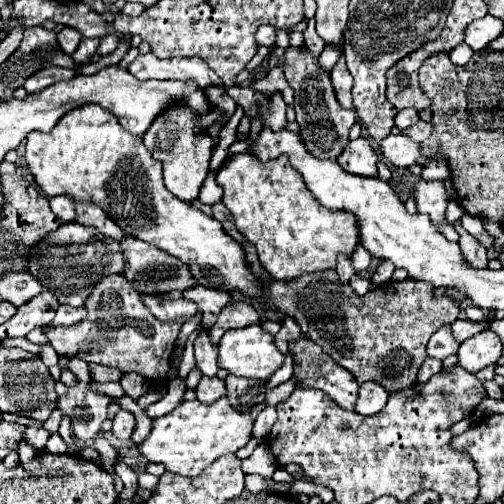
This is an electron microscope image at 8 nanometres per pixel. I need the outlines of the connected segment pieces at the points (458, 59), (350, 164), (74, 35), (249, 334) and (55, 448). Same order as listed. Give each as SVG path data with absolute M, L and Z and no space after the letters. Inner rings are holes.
M462 43L462 45L458 45L458 47L454 47L448 55L450 55L450 61L454 63L454 65L466 65L468 61L470 61L470 57L472 57L472 49L466 45L466 43Z
M364 137L350 141L344 147L344 151L338 155L338 163L346 171L352 171L352 173L364 175L364 177L378 177L376 161L378 161L376 153L374 153L370 141L364 139Z
M64 27L62 31L58 31L56 39L58 39L60 49L62 49L66 55L72 55L72 53L76 51L76 47L78 47L78 43L80 43L82 35L80 35L78 31L72 31L70 27Z
M252 323L242 329L228 329L224 337L218 343L220 355L218 355L218 365L226 369L232 375L238 377L256 377L256 379L268 379L284 361L284 355L274 347L272 337L258 325Z
M53 433L47 441L45 449L53 454L65 454L67 445L58 433Z

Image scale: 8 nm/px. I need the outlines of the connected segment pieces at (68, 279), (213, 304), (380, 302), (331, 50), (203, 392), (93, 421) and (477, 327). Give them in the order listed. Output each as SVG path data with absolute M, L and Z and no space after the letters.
M62 223L52 235L42 237L28 255L26 271L42 283L44 289L52 291L60 303L72 307L82 307L92 287L110 273L122 273L124 261L120 255L118 241L102 235L94 227L84 227L80 223Z
M190 287L184 291L184 297L194 301L202 309L202 327L212 327L220 315L220 311L232 301L232 295L224 291L212 291L208 287Z
M336 271L308 273L292 283L272 281L268 285L268 299L274 307L284 315L294 315L302 333L348 369L360 385L376 381L388 393L396 393L418 381L418 369L428 357L428 339L448 319L458 319L460 307L454 297L436 297L430 283L414 279L392 281L368 293L358 297L350 285L338 281Z
M326 45L324 51L320 53L320 65L322 65L326 71L330 71L330 69L336 65L336 61L338 61L340 55L342 55L342 47Z
M202 377L196 387L196 399L202 403L214 403L226 395L224 381L218 377Z
M70 359L66 369L74 375L76 385L68 387L68 393L62 395L64 399L58 399L58 409L70 417L76 439L86 441L86 437L94 437L100 431L102 421L108 417L110 397L88 387L92 375L86 361Z
M458 319L456 323L452 323L452 331L454 331L454 339L458 343L470 339L472 335L480 333L480 331L486 331L488 329L488 323L482 321L482 323L474 323L474 321L468 321L468 319Z

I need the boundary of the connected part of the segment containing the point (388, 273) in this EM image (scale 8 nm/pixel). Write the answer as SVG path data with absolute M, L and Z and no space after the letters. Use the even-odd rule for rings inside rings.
M382 261L380 265L378 265L378 269L376 269L376 273L372 275L372 283L376 283L376 285L386 285L388 281L390 281L390 277L392 277L392 273L394 273L394 263L388 263L388 261Z

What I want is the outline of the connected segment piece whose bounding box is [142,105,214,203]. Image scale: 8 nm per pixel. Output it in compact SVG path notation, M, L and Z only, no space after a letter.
M176 105L168 111L164 111L162 115L158 115L156 123L152 123L152 127L142 137L146 149L164 167L166 189L186 203L192 203L198 197L198 191L200 191L200 187L202 187L202 183L208 175L210 155L212 155L212 149L214 149L212 137L204 135L202 141L194 139L196 137L196 135L192 135L194 125L196 125L196 117L192 113L188 113L184 105Z

